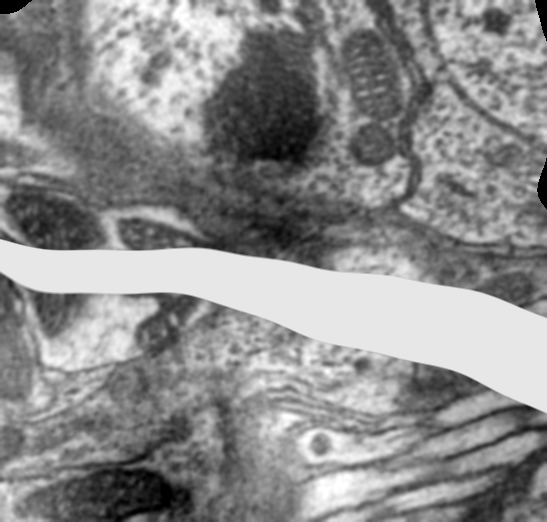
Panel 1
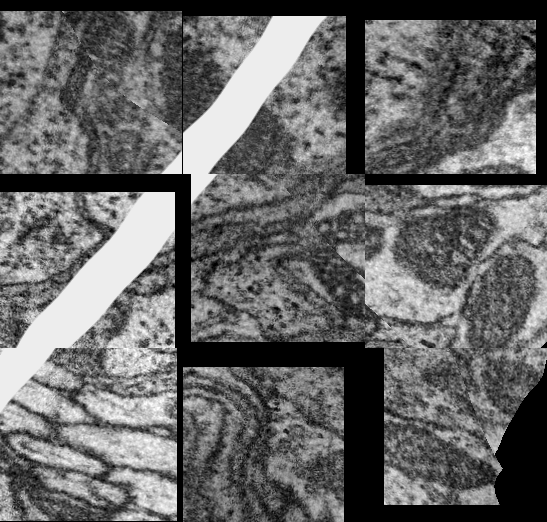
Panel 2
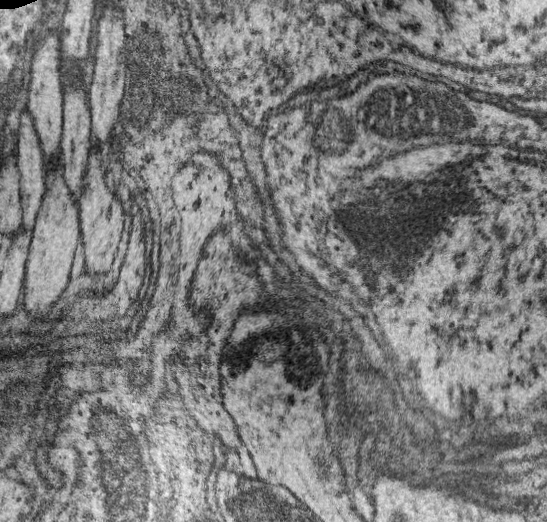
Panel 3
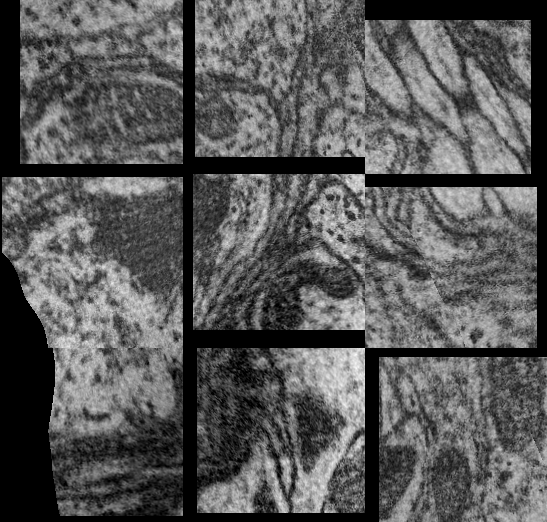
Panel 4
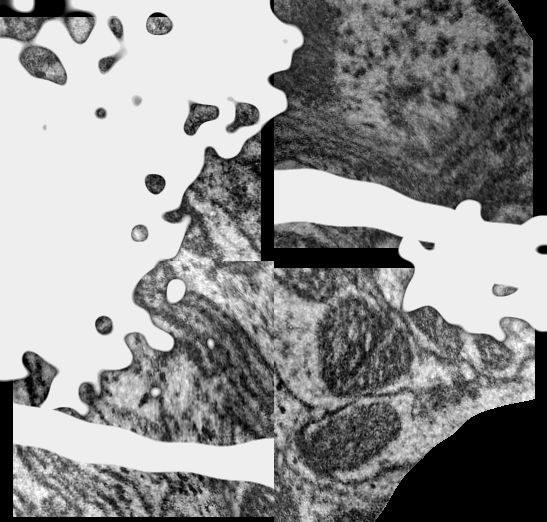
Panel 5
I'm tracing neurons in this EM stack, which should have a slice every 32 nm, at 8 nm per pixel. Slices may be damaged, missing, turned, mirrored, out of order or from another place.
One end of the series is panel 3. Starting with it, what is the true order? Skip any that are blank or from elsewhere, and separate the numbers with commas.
3, 4, 1, 2, 5

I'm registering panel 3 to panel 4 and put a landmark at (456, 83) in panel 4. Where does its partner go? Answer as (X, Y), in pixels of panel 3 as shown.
(48, 126)

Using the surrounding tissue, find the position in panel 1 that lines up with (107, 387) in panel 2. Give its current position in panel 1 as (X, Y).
(401, 423)

